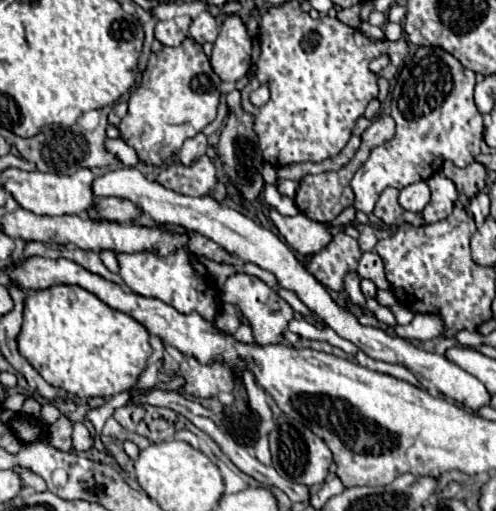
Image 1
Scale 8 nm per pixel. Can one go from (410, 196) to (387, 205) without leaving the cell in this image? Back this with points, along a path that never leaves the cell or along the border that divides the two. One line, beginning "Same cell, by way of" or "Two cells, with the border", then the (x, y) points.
Two cells, with the border (399, 191), (398, 202), (400, 203), (400, 206), (404, 208), (404, 210), (409, 210), (413, 213), (422, 213)

